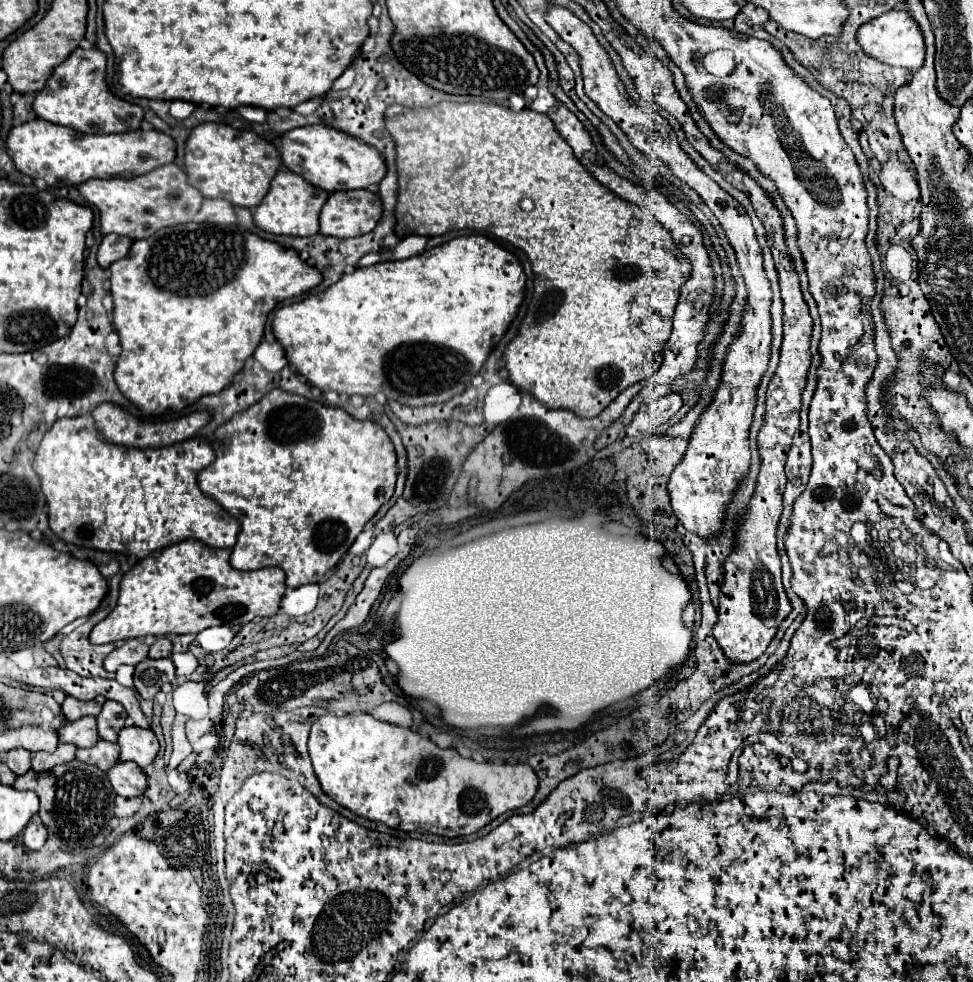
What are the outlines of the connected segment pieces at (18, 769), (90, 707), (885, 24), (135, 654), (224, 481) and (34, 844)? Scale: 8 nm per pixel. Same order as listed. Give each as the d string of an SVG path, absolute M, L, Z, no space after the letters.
M10 750L10 752L6 752L4 754L4 762L8 764L8 768L14 772L14 774L26 774L30 768L32 768L32 764L30 764L30 760L32 760L32 752L28 752L28 750Z
M66 696L64 704L62 704L62 712L68 720L78 720L82 716L98 716L100 708L102 708L100 700L82 702L82 700L76 700L76 698L70 698L70 696Z
M904 10L886 12L866 24L862 24L858 30L858 42L868 56L872 56L884 64L902 66L912 72L916 72L924 64L924 52L926 52L924 36L920 32L920 26L916 24L916 20L912 20L912 16Z
M126 640L124 646L116 648L114 652L110 652L104 660L104 668L110 670L110 672L116 672L118 666L122 664L132 664L136 666L138 662L146 660L148 658L148 644L140 642L140 640Z
M280 390L268 392L260 402L256 402L254 406L236 414L230 422L220 426L214 432L212 446L216 450L216 460L200 472L198 486L204 494L208 494L216 502L220 502L220 506L226 512L230 512L236 520L240 520L240 524L242 524L242 532L238 534L238 542L236 542L232 556L230 556L232 568L260 570L266 566L280 566L286 572L286 586L290 586L290 588L298 588L298 586L312 584L312 582L322 582L324 574L342 560L342 556L354 544L356 536L364 530L368 520L372 520L374 514L380 510L380 506L392 498L394 486L396 486L396 450L394 450L388 434L380 428L380 424L376 424L372 420L356 420L346 410L342 410L338 406L326 406L322 402L314 402L314 400L308 400L308 398L298 396L298 394L288 394L284 390L282 392Z
M32 818L28 822L28 826L24 828L24 834L22 834L22 842L28 850L40 850L44 844L46 844L46 838L48 838L48 832L46 832L46 826L38 820L38 818Z

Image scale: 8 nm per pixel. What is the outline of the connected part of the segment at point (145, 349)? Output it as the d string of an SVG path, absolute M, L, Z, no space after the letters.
M190 222L190 224L162 228L160 232L156 232L150 238L136 240L132 244L130 254L110 266L110 282L112 282L110 292L112 292L112 298L114 298L114 326L116 326L116 332L120 334L120 344L122 344L122 354L118 358L116 372L114 372L116 384L126 394L126 398L142 410L144 416L160 416L160 414L166 414L166 412L184 410L186 406L194 404L198 398L202 398L206 394L218 394L226 384L230 384L232 378L242 370L244 362L254 354L256 346L262 342L264 324L268 320L268 314L276 308L276 304L282 298L300 296L300 294L308 292L310 288L316 288L322 282L322 276L314 266L308 266L298 256L298 252L294 248L286 248L278 242L264 240L264 238L244 230L244 228L238 228L238 226Z

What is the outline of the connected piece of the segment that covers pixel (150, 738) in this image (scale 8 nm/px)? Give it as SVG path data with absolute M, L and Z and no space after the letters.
M138 726L122 728L120 738L118 738L118 746L122 748L120 762L132 760L142 770L154 762L158 748L160 748L158 738L154 736L154 732L150 728L138 728Z

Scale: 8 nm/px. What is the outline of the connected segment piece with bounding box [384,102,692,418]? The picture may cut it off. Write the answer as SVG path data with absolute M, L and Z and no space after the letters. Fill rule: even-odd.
M440 102L438 106L432 106L432 108L406 108L406 106L394 104L386 110L384 118L386 118L388 132L392 134L396 142L396 156L398 156L396 164L400 170L400 190L398 190L398 206L396 206L396 220L398 220L396 234L400 238L410 236L410 234L420 234L420 236L430 238L430 236L446 234L450 230L468 228L468 230L486 232L494 238L500 238L524 250L532 262L532 270L538 276L538 282L534 286L534 298L522 320L518 336L508 344L504 352L506 370L510 372L508 378L516 388L520 388L520 392L532 394L548 408L568 408L582 418L594 418L628 386L648 380L654 372L658 372L662 358L664 358L664 344L672 332L672 316L678 304L680 290L692 272L690 262L675 245L670 232L664 226L660 228L658 224L652 222L654 216L650 216L650 228L648 228L644 220L644 212L636 204L628 204L626 200L620 200L614 192L608 192L608 188L604 188L580 164L580 160L576 160L570 144L556 132L556 126L552 126L546 114L534 112L530 108L512 112L506 106L486 104L486 102L466 102L466 104ZM522 198L530 198L534 202L534 208L530 212L520 208Z

